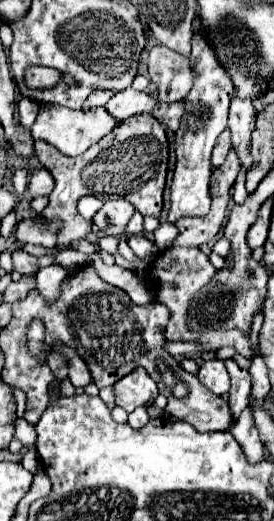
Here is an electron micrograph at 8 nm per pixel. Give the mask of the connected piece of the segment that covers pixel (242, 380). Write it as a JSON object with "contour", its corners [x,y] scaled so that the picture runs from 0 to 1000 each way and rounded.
{"contour":[[[828,691],[821,695],[828,714],[843,722],[843,745],[836,745],[836,779],[850,798],[865,802],[872,791],[894,783],[894,775],[909,772],[909,752],[916,752],[916,729],[909,729],[909,714],[872,706],[858,699],[858,691]]]}

